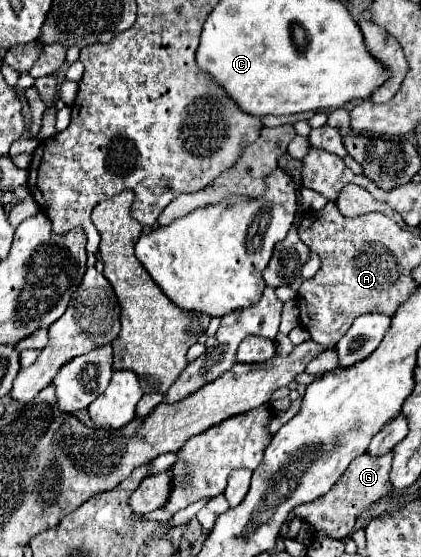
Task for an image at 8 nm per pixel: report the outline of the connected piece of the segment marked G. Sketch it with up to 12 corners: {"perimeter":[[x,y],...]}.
{"perimeter":[[393,451],[351,461],[331,491],[295,507],[313,533],[349,537],[391,493]]}

